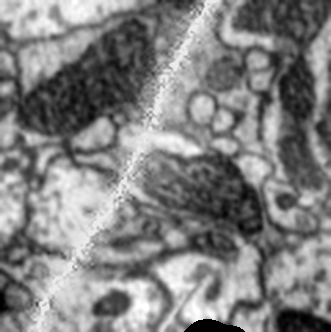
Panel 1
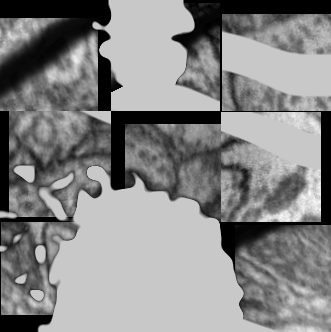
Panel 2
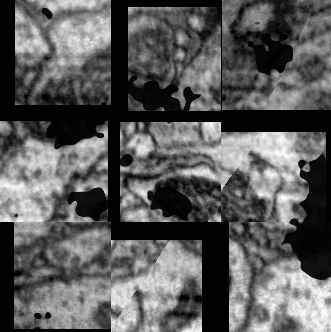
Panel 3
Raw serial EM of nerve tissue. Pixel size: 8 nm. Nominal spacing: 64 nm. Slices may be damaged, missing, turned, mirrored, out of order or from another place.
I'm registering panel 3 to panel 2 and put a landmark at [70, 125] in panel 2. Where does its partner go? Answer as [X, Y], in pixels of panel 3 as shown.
[83, 249]

